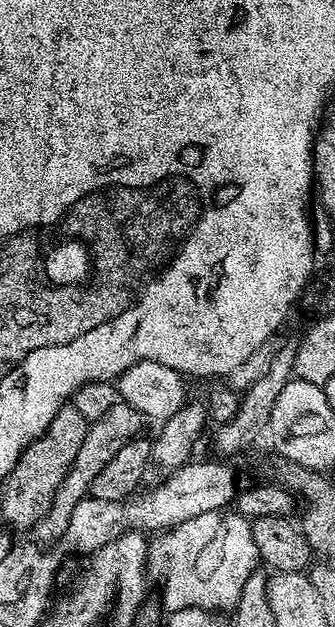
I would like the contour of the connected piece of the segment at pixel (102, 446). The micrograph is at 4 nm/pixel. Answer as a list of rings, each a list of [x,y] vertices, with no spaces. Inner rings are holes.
[[[116,400],[109,405],[108,410],[100,419],[89,425],[85,440],[82,441],[82,448],[74,456],[73,466],[66,472],[65,479],[62,480],[61,486],[57,489],[53,506],[30,530],[31,536],[37,538],[33,538],[37,543],[59,543],[63,539],[66,528],[70,524],[70,516],[74,516],[74,508],[82,499],[89,497],[94,476],[98,476],[98,472],[102,472],[102,468],[106,468],[106,464],[110,464],[110,460],[114,456],[114,452],[118,452],[118,448],[131,442],[143,431],[140,429],[143,428],[144,424],[146,424],[144,415],[128,402]]]

